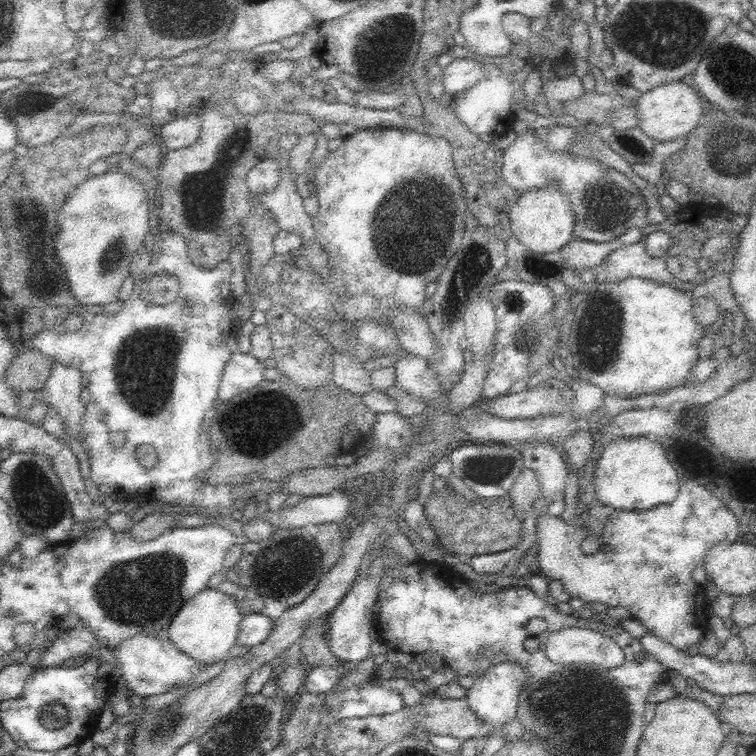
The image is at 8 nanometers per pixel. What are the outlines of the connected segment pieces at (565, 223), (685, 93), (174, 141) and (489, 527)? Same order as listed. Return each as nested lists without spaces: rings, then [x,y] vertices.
[[[536,188],[519,193],[509,212],[511,232],[526,248],[548,254],[559,252],[573,237],[574,213],[568,197],[557,188]]]
[[[675,81],[644,92],[633,101],[632,106],[636,108],[640,131],[652,140],[664,143],[685,138],[698,126],[702,112],[706,110],[706,100],[700,100],[692,84]]]
[[[176,114],[173,120],[157,128],[165,151],[186,148],[196,142],[201,132],[201,123],[195,114]]]
[[[449,481],[445,487],[431,492],[423,504],[423,513],[437,534],[438,546],[453,556],[496,554],[518,546],[523,536],[523,518],[515,514],[508,495],[494,498],[479,497],[475,501],[467,500],[459,484],[454,481]]]

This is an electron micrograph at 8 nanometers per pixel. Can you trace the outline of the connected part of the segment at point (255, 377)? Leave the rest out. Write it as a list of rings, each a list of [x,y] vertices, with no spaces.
[[[232,353],[224,367],[218,386],[219,400],[226,402],[259,386],[264,380],[265,365],[251,353]]]

